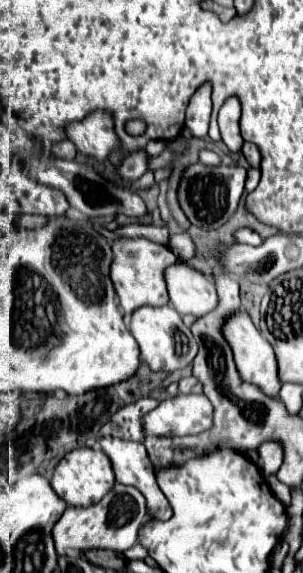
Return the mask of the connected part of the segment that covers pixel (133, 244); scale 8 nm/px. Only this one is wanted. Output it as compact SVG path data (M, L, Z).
M119 237L111 245L113 249L113 261L111 261L111 281L115 287L115 293L119 297L119 307L123 315L131 315L135 309L143 305L161 307L169 303L167 297L167 283L165 283L165 269L177 261L177 257L169 251L167 245L153 243L145 237Z

